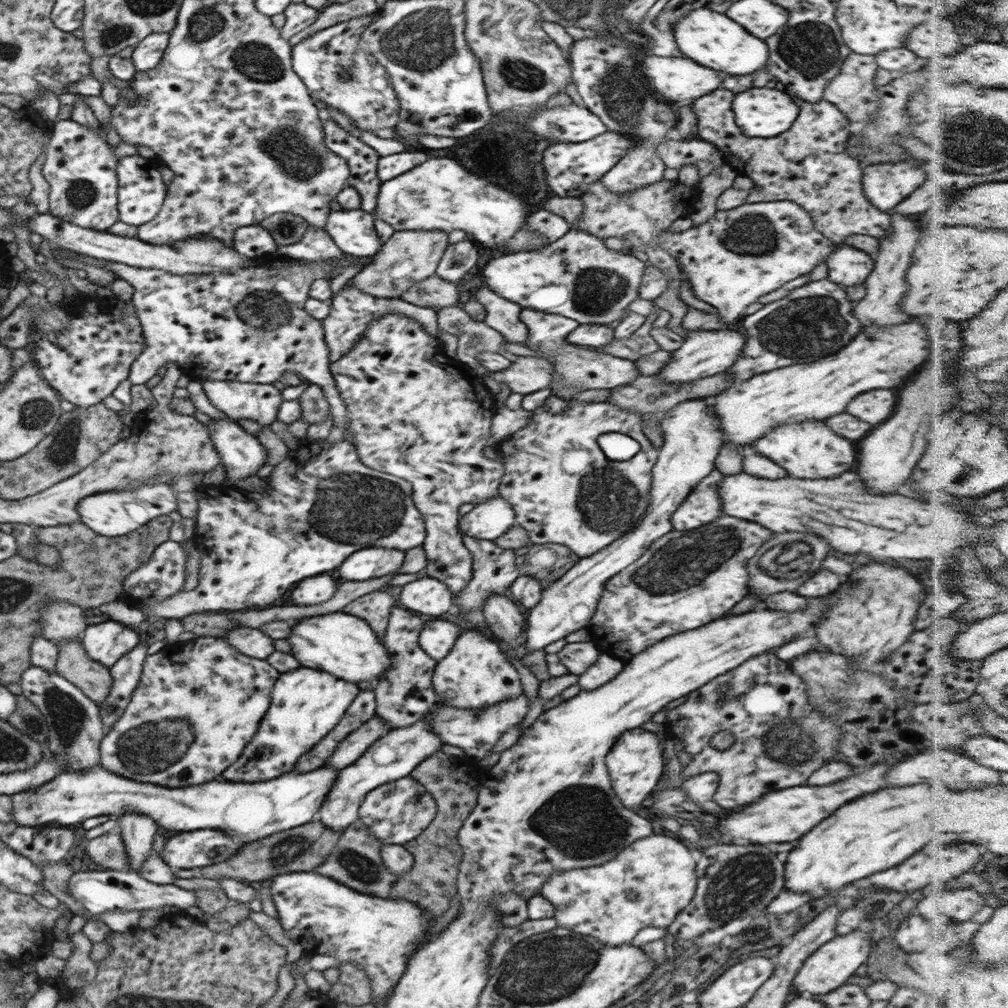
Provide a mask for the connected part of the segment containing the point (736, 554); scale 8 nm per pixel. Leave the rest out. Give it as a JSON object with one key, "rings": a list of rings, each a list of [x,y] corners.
{"rings":[[[723,514],[714,522],[694,530],[673,530],[655,540],[646,552],[605,584],[594,616],[588,624],[591,641],[601,653],[627,662],[662,638],[697,629],[726,616],[748,594],[748,560],[774,534],[754,522],[742,522]]]}

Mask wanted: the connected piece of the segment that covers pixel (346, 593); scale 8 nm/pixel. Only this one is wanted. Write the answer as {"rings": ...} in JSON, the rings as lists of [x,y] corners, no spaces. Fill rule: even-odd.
{"rings":[[[388,574],[388,576],[382,576],[382,578],[374,578],[374,580],[364,580],[364,582],[344,582],[338,586],[334,598],[330,598],[330,602],[324,602],[324,604],[318,604],[314,606],[314,610],[318,610],[318,614],[328,614],[328,612],[338,612],[342,610],[346,604],[350,604],[352,600],[368,594],[368,592],[374,592],[374,590],[380,590],[390,578],[394,578],[396,574]]]}

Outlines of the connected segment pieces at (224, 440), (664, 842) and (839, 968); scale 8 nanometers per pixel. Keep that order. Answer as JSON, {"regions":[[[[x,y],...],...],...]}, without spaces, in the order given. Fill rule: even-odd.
{"regions":[[[[212,419],[208,430],[215,451],[226,468],[228,482],[256,475],[262,466],[268,464],[266,451],[258,438],[248,434],[237,422]]],[[[652,834],[601,865],[552,873],[539,888],[556,910],[559,928],[598,938],[606,946],[622,946],[642,928],[667,929],[695,893],[694,858],[678,839]]],[[[856,929],[851,933],[836,936],[825,942],[804,961],[798,974],[794,977],[793,986],[804,995],[828,994],[850,982],[851,974],[854,974],[857,968],[866,962],[868,952],[870,952],[870,934],[868,932]]]]}

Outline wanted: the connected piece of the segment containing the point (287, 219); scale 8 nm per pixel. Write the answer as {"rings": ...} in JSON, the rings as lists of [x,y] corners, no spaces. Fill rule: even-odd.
{"rings":[[[290,213],[270,215],[261,220],[260,224],[270,232],[280,248],[300,242],[308,225],[302,217]]]}

